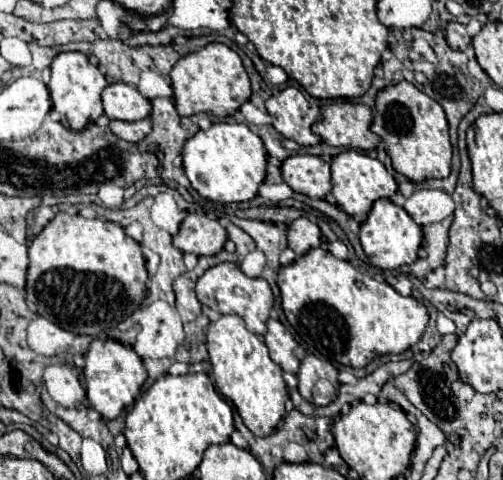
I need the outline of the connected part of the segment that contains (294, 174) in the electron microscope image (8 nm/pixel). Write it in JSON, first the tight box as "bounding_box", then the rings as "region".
{"bounding_box":[280,155,332,199],"region":[[[292,155],[282,161],[280,171],[292,191],[312,199],[322,199],[332,189],[330,165],[316,155]]]}

